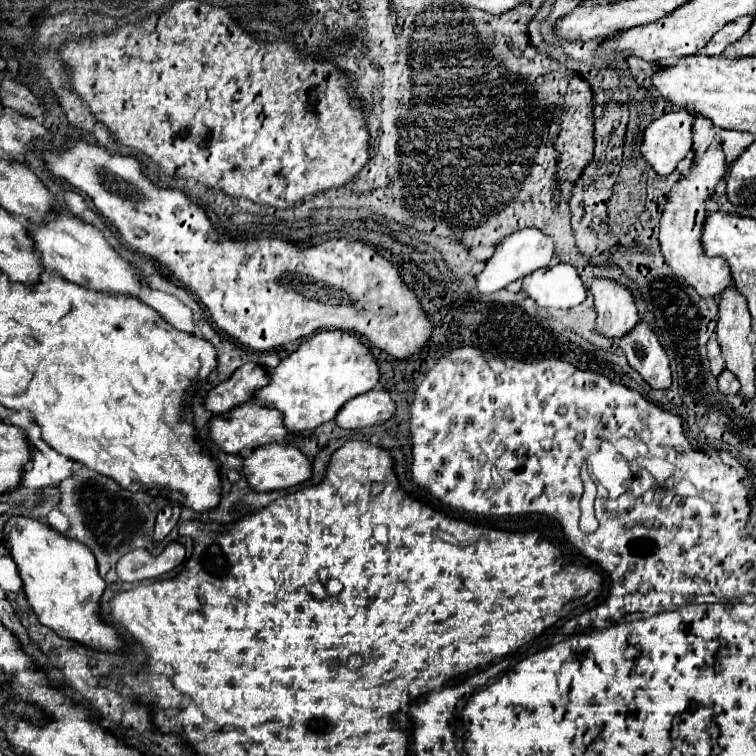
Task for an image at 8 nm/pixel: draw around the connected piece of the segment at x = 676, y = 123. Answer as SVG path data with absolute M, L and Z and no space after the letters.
M674 110L660 116L646 128L642 156L646 162L650 162L656 174L672 174L676 164L690 152L692 124L694 114L688 110Z

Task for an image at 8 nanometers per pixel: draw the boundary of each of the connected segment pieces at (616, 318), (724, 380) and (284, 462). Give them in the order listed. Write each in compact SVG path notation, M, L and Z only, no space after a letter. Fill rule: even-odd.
M594 278L590 284L590 294L594 296L594 306L598 312L596 326L604 336L618 340L624 332L630 332L638 324L640 318L636 300L624 284L608 278Z
M724 370L724 372L718 376L718 388L720 388L720 392L724 392L724 394L738 394L738 392L740 392L740 382L738 382L738 378L736 378L732 372Z
M266 444L244 458L244 476L256 492L286 490L312 478L312 460L290 444Z

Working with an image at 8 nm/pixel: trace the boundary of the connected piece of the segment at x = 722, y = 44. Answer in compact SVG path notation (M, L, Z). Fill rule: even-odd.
M744 16L744 18L740 18L740 20L734 20L732 24L726 24L726 26L724 26L720 32L716 32L716 36L712 36L712 40L708 42L706 54L708 54L708 56L718 56L718 54L722 54L722 50L724 50L728 44L732 44L732 42L736 42L736 40L740 40L740 38L744 36L744 32L750 28L750 22L752 22L752 18Z

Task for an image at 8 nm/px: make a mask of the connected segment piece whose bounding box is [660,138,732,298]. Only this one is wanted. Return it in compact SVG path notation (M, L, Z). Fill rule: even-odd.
M714 138L712 144L708 146L706 152L698 154L686 176L682 176L670 190L668 194L668 202L664 206L662 218L660 218L660 246L662 246L662 254L668 260L670 268L682 276L688 284L692 284L692 288L696 292L700 292L700 296L708 298L714 296L718 298L720 292L724 292L724 288L728 288L732 284L732 276L730 276L730 268L728 262L724 258L710 258L704 254L702 248L702 228L706 222L706 200L714 194L718 182L724 178L728 170L726 164L726 156L722 152L722 140Z

